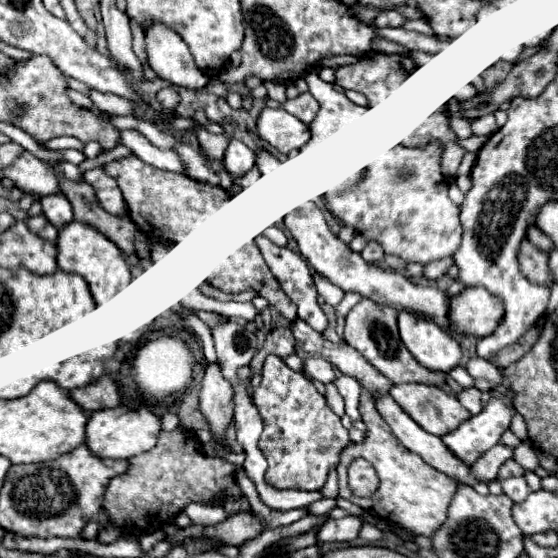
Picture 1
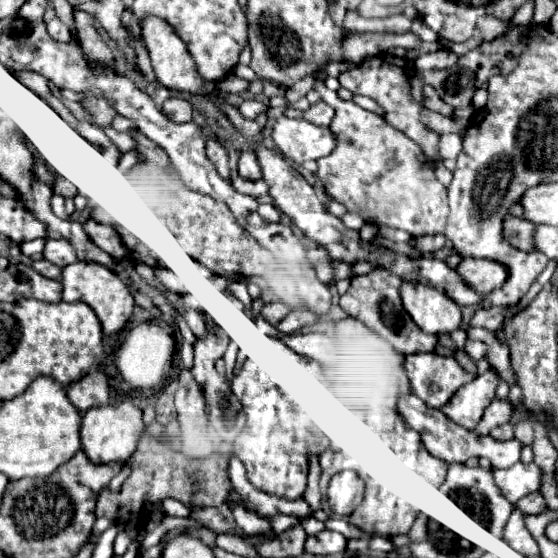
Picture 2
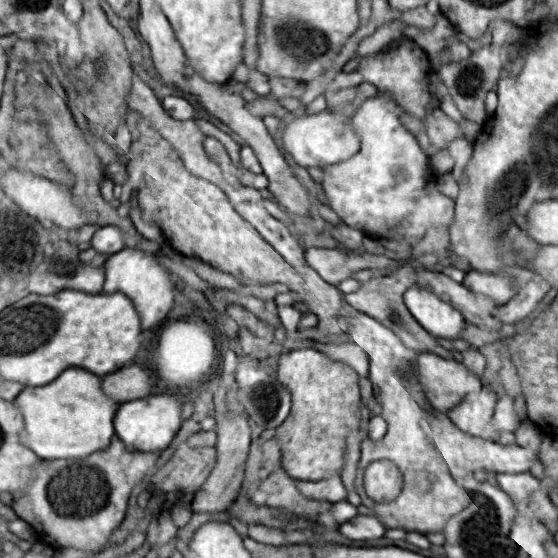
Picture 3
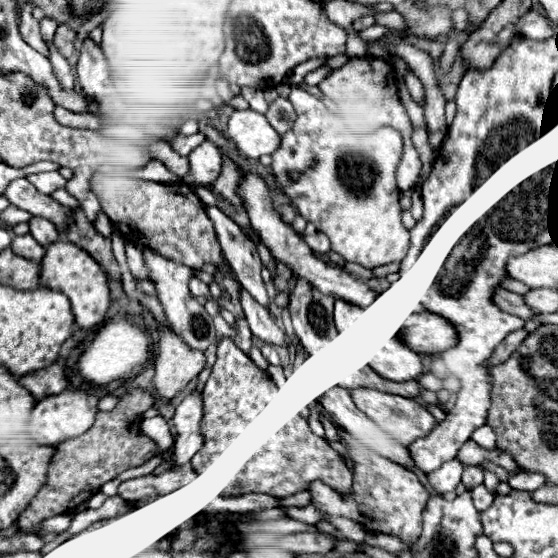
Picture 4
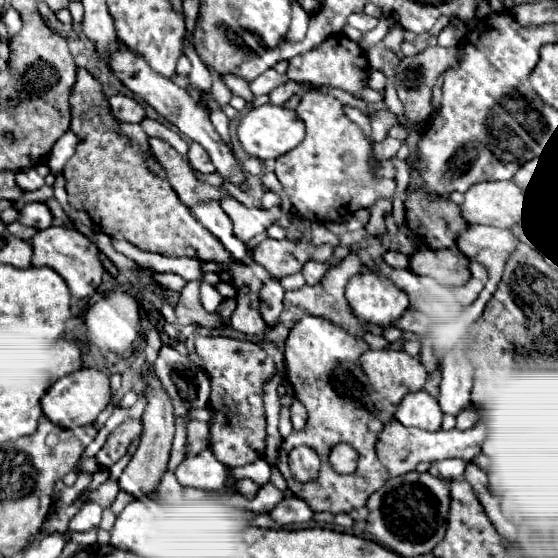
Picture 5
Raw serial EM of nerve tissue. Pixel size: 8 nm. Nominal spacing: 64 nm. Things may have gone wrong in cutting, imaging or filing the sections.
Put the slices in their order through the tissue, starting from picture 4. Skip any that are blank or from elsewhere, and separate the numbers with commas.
4, 1, 2, 3, 5

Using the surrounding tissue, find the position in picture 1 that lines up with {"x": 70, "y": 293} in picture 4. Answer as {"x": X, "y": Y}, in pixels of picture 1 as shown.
{"x": 87, "y": 280}

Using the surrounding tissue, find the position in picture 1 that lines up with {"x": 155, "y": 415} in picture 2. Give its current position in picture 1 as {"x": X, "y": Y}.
{"x": 176, "y": 420}

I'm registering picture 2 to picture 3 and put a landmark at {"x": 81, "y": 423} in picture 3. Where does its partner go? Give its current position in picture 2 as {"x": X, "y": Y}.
{"x": 48, "y": 436}

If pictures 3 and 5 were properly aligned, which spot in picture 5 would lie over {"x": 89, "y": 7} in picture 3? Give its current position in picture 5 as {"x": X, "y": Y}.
{"x": 31, "y": 17}

